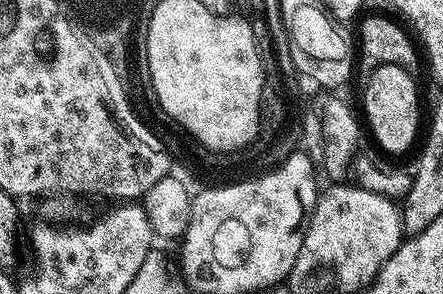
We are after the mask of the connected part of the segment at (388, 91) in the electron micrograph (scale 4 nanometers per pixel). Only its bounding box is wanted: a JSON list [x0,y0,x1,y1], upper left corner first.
[362,64,418,154]

